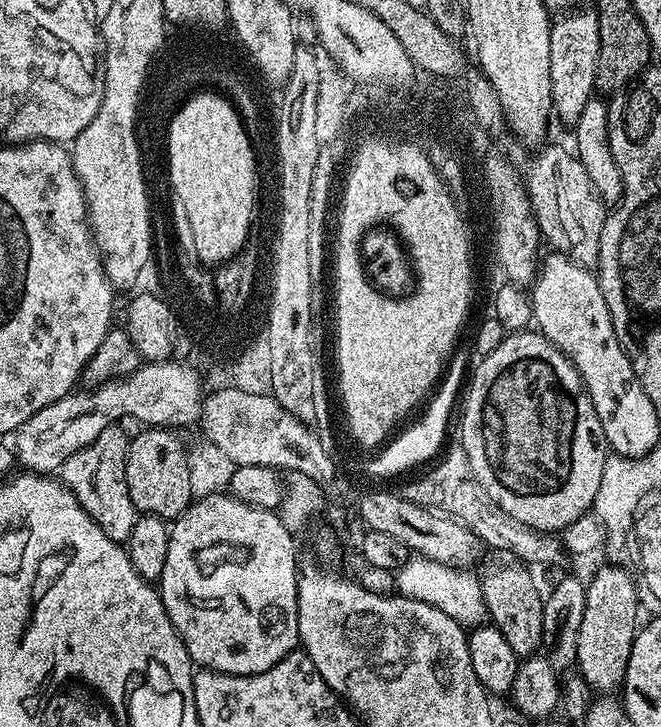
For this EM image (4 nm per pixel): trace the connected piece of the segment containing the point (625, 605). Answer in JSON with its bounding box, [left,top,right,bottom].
[576,568,640,694]

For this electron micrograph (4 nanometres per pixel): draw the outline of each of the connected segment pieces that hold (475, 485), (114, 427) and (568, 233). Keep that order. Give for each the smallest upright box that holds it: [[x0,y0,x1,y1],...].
[[402,442,572,571],[58,423,138,542],[522,144,605,269]]

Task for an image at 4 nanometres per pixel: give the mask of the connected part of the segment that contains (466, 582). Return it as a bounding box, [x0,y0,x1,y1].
[395,556,488,630]

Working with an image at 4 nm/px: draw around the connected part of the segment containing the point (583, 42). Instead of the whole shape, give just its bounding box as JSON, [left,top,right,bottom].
[550,8,600,125]

